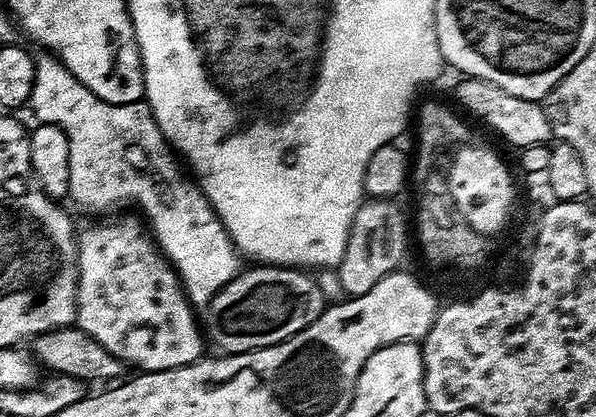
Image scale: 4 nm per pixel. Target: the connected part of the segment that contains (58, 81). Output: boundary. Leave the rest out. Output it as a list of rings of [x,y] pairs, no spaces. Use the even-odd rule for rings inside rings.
[[[43,56],[35,64],[35,83],[29,101],[29,109],[39,117],[40,123],[48,122],[60,126],[69,140],[69,191],[70,201],[75,201],[83,210],[115,210],[126,202],[136,202],[143,211],[142,217],[149,227],[163,255],[179,271],[179,279],[187,291],[191,305],[195,308],[206,307],[213,296],[229,280],[233,280],[241,269],[241,255],[227,234],[227,229],[215,215],[209,200],[203,195],[199,183],[182,165],[178,166],[177,155],[161,132],[153,112],[146,101],[133,104],[109,104],[101,100],[85,84],[81,84],[54,56]]]

